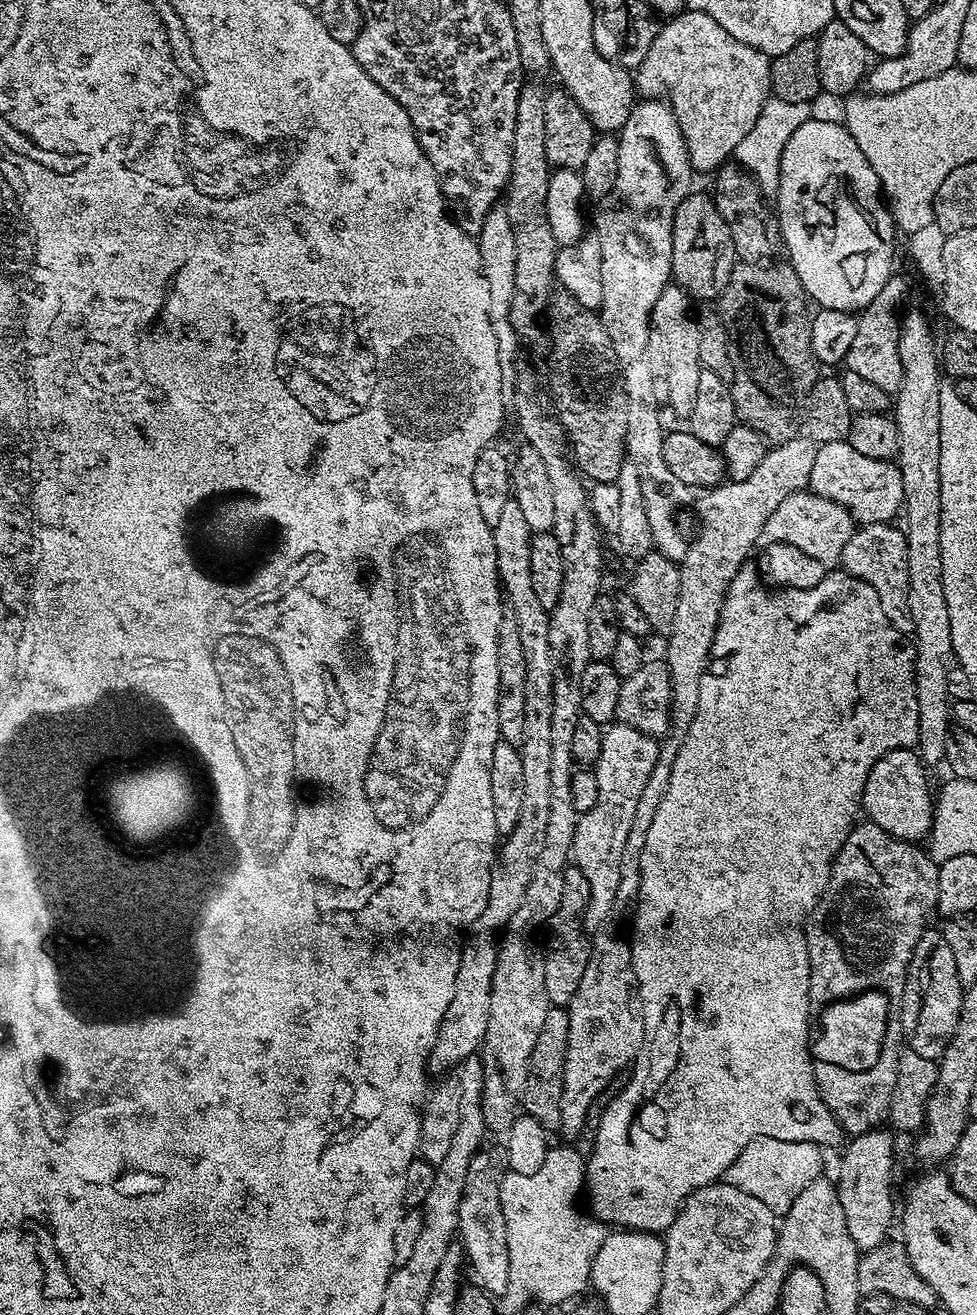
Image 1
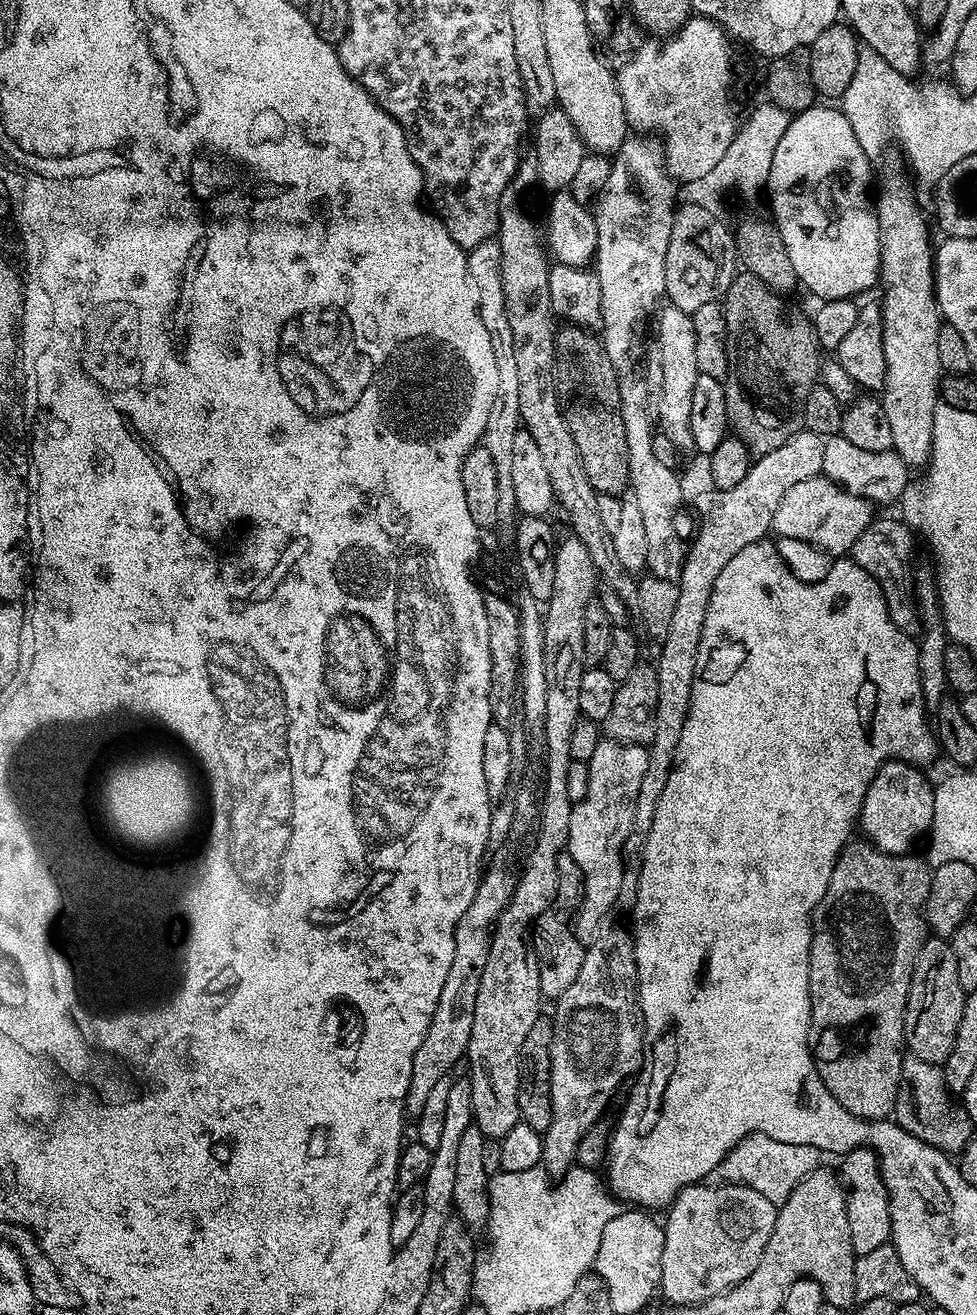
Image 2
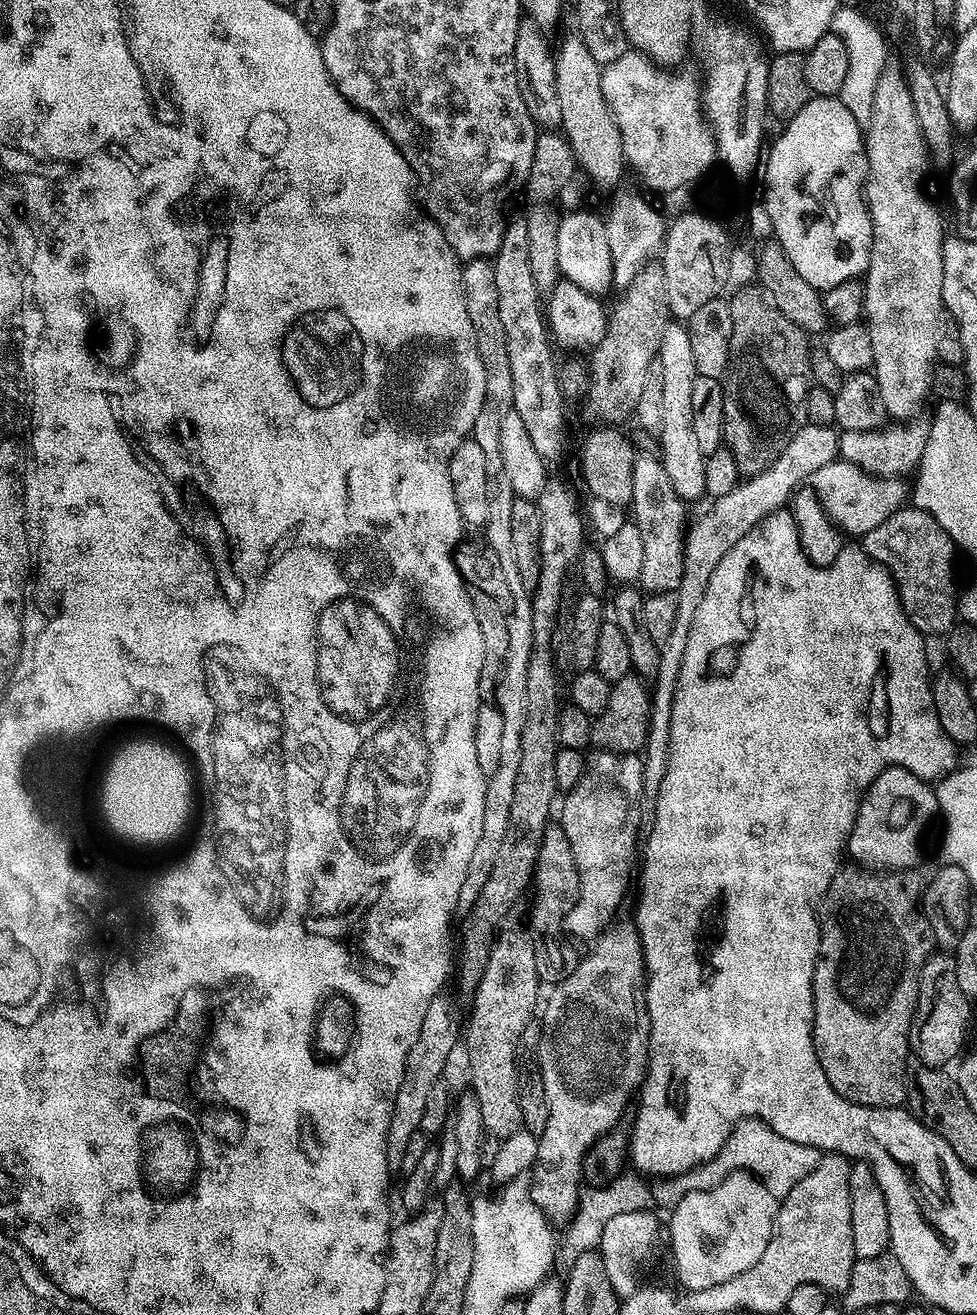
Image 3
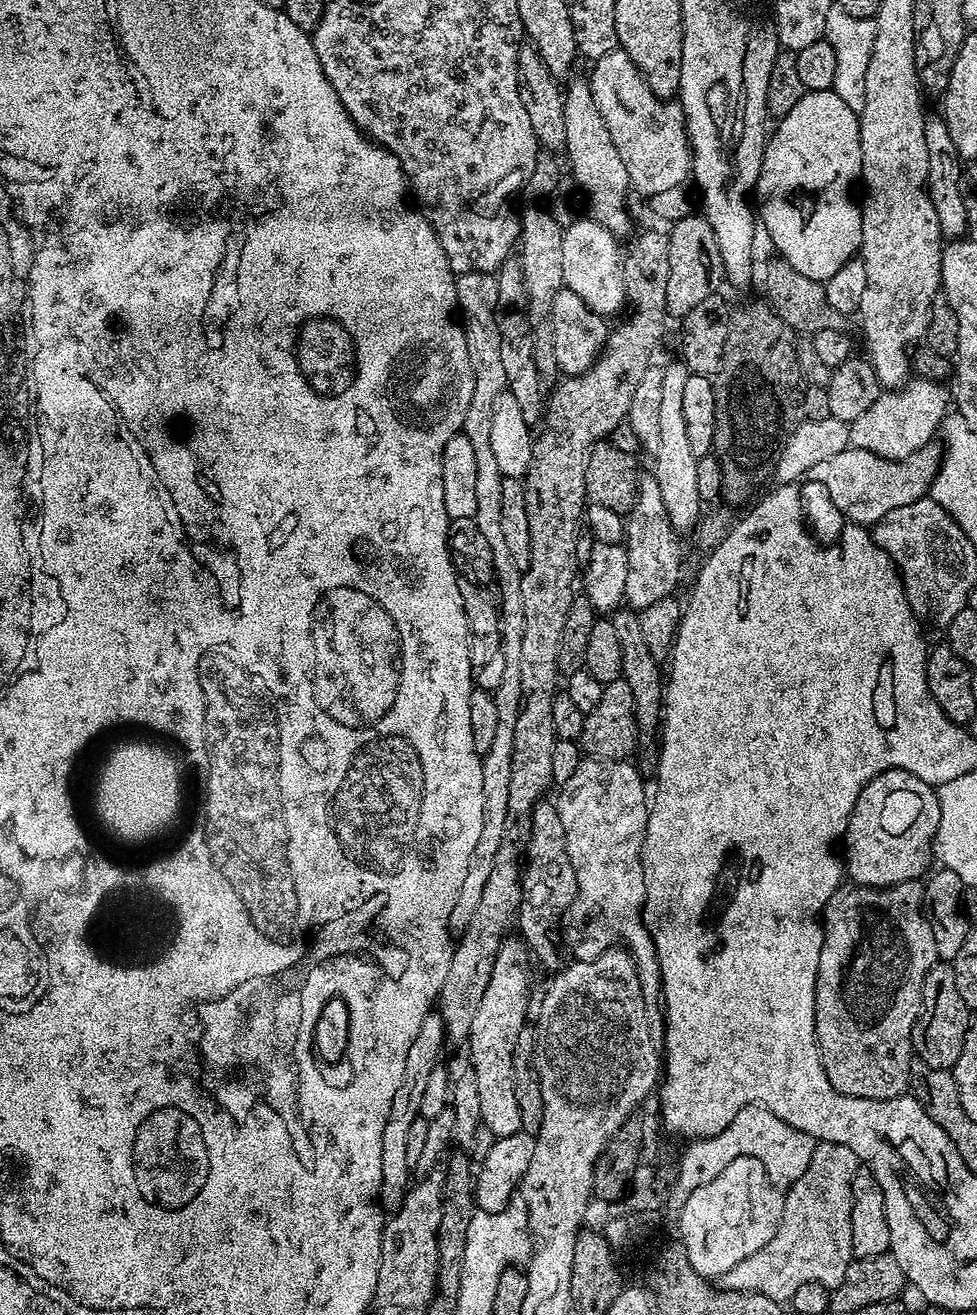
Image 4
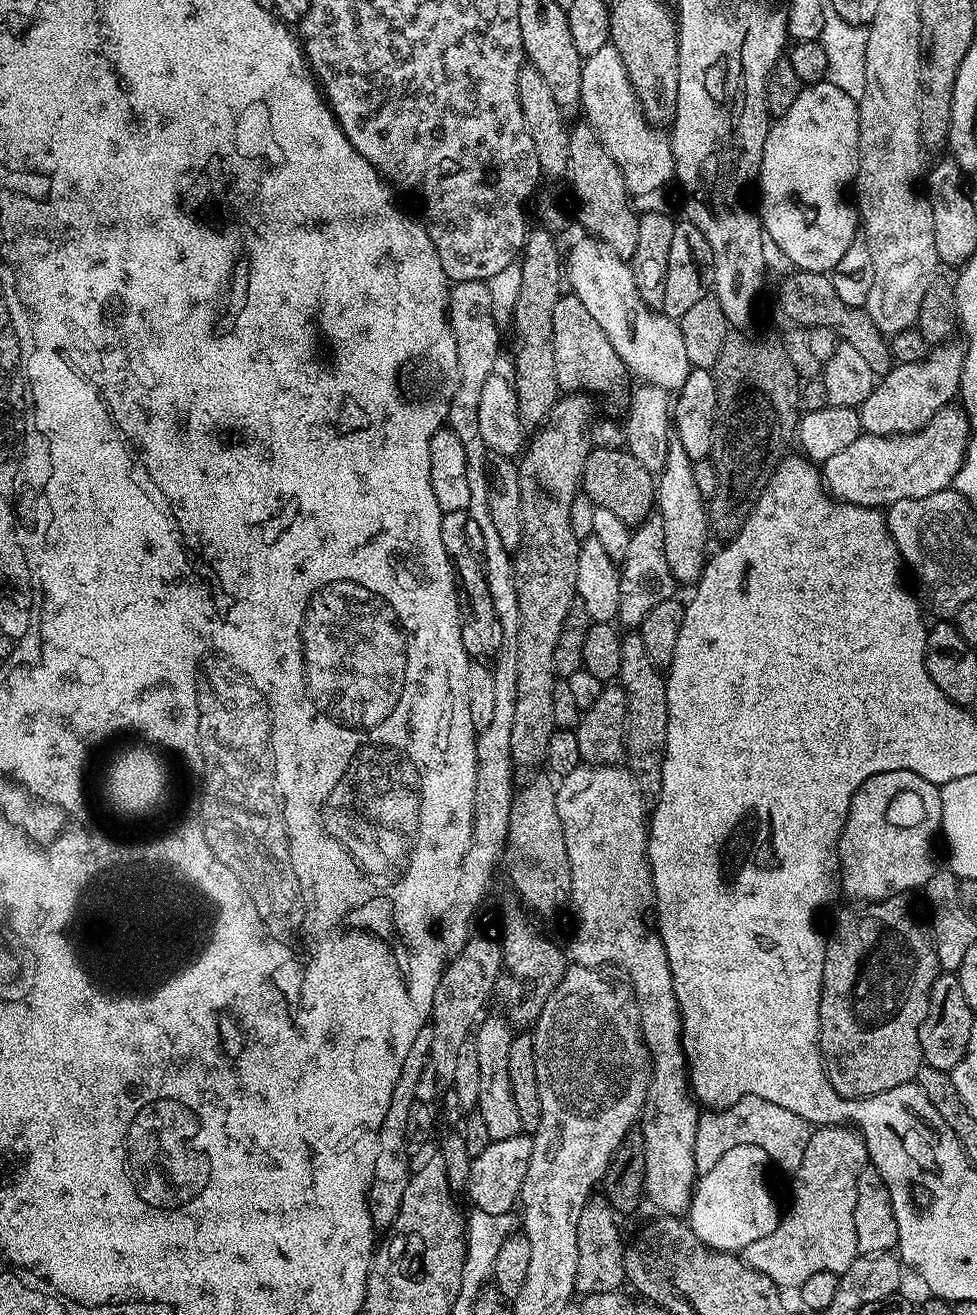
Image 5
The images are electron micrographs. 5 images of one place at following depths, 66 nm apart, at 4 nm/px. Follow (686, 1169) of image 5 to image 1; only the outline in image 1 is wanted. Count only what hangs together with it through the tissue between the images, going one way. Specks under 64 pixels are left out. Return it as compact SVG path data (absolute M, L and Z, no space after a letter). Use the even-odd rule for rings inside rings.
M613 722L604 728L602 750L594 765L598 778L598 802L588 812L579 813L572 843L574 867L582 870L586 882L590 882L590 902L584 911L585 925L600 924L608 912L613 911L622 846L626 846L626 837L630 835L630 826L634 822L634 806L638 806L638 798L642 798L642 790L659 754L657 737L642 734L642 730L634 730L634 726Z

